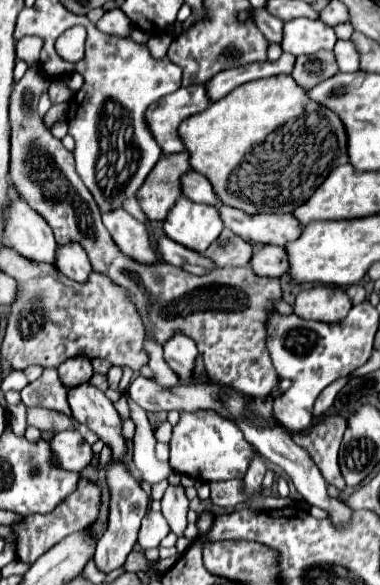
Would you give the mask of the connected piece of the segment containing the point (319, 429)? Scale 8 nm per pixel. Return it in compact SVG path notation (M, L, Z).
M325 415L315 425L311 425L309 433L293 433L293 441L301 445L313 459L313 463L319 467L321 475L329 485L335 485L339 491L343 491L345 481L339 471L337 453L339 443L343 437L343 431L347 427L345 417L341 415Z

